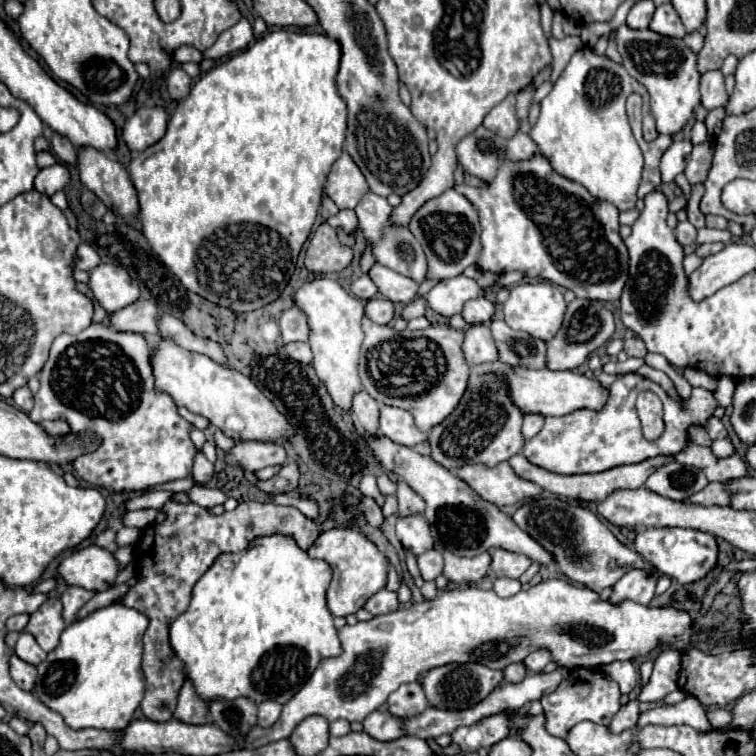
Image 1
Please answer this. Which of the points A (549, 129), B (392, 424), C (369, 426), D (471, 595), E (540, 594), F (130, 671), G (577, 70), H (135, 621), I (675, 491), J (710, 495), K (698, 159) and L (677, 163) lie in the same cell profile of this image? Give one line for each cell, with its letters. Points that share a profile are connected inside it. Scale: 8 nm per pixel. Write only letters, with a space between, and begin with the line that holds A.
A G
B
C
D E
F H
I
J
K
L

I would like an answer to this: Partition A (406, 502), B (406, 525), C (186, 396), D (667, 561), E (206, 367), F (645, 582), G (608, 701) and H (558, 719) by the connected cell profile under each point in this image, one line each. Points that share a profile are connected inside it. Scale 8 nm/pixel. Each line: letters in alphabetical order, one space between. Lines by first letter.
A
B
C E
D
F
G H

